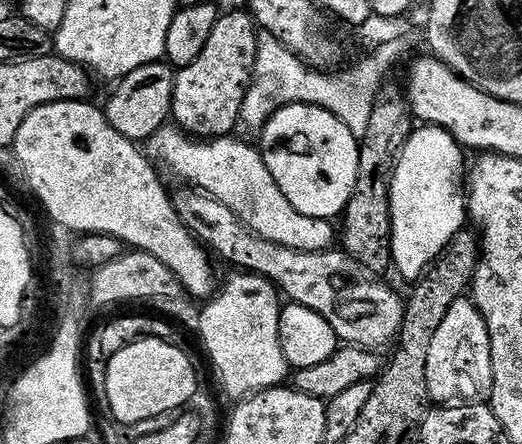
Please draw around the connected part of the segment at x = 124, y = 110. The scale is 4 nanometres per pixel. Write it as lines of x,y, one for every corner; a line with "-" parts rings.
163,60
134,67
134,71
119,78
115,82
116,90
109,95
108,102
103,102
102,105
110,127
114,127
114,131
118,131
126,139
137,143
147,142
169,120
175,78
173,66

